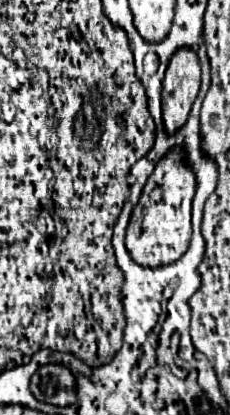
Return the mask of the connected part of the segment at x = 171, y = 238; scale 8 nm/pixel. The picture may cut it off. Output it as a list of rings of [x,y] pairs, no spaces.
[[[172,147],[156,165],[154,173],[142,189],[142,197],[132,211],[126,229],[126,247],[132,259],[142,267],[160,267],[180,259],[190,243],[190,207],[196,193],[196,177],[186,163],[186,151]]]

